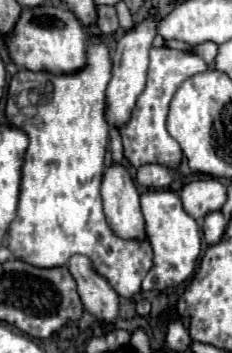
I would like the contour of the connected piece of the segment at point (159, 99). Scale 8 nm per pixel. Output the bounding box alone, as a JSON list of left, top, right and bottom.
[120,46,208,170]

